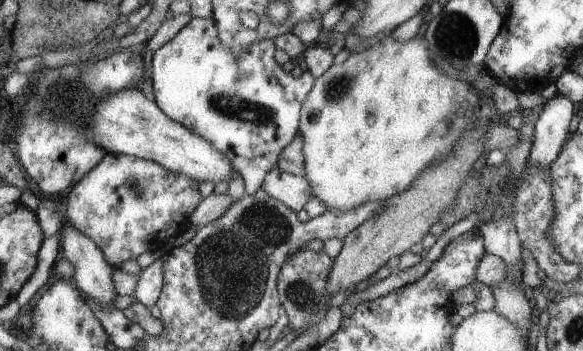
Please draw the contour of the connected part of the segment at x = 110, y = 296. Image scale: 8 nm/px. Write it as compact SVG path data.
M66 225L59 232L62 254L74 266L73 279L75 284L89 297L105 305L114 305L115 283L112 280L112 269L103 251L86 233L80 232L74 225Z

